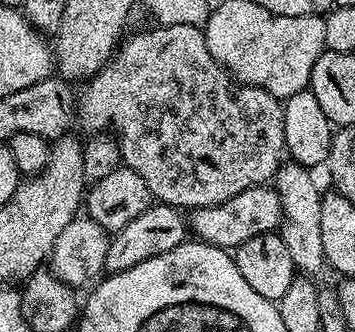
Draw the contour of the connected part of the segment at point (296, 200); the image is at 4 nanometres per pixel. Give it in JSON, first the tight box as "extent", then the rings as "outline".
{"extent":[273,161,327,277],"outline":[[[287,161],[276,171],[273,180],[275,192],[279,194],[283,222],[281,234],[285,246],[289,248],[289,257],[293,257],[296,272],[307,277],[316,277],[327,267],[325,249],[321,249],[321,201],[323,195],[315,184],[315,179],[310,170],[294,161]]]}

